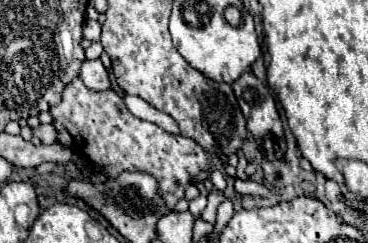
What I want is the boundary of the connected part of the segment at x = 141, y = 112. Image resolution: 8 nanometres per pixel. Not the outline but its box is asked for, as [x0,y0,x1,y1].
[123,95,179,135]

